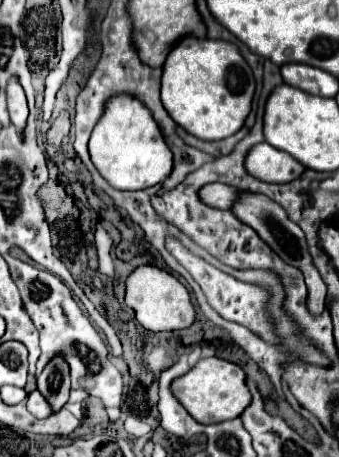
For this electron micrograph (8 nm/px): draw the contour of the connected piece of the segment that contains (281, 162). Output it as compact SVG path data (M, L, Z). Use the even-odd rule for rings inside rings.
M258 143L246 157L246 169L260 181L290 183L292 179L298 179L306 167L286 151L280 151L270 143Z

